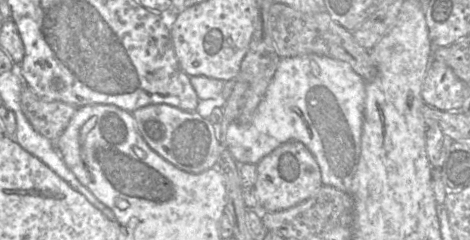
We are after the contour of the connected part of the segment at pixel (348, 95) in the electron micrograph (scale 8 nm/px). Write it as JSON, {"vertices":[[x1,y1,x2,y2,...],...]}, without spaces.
{"vertices":[[319,55,282,58,248,124,231,122,225,147,239,164,257,164,288,141,304,144,314,156,323,186,350,192,361,150,366,81,343,61]]}

